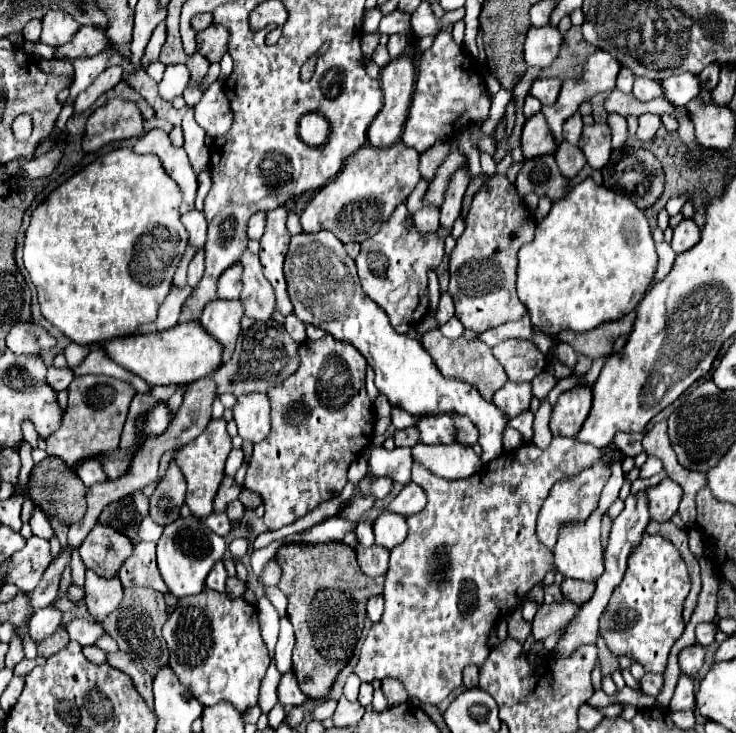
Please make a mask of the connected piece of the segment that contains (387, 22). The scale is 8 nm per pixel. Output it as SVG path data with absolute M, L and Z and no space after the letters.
M396 10L396 12L388 14L388 16L382 16L377 33L396 34L398 30L404 30L404 28L410 28L410 16L406 14L406 18L400 18L400 12Z

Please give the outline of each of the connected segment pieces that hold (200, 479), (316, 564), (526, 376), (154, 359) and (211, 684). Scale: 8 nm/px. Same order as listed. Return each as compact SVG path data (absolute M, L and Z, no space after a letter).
M218 418L218 420L210 420L206 430L196 440L188 442L186 446L182 446L176 452L174 462L178 464L178 468L182 470L186 482L188 482L186 504L190 506L190 510L196 518L206 518L208 514L212 514L212 500L224 478L224 464L226 464L230 450L232 450L232 438L226 432L226 420Z
M344 542L286 544L286 546L282 546L282 550L278 550L276 562L282 568L282 578L278 582L278 588L288 598L288 620L292 622L294 632L296 632L296 646L294 646L294 654L292 654L294 676L300 684L300 690L308 698L320 700L330 692L338 672L350 662L350 658L354 654L354 646L364 628L366 602L370 596L382 592L384 576L366 578L366 574L362 574L360 566L358 566L356 550Z
M502 340L492 348L492 352L514 380L532 380L546 368L546 356L530 340Z
M198 322L176 324L162 332L114 338L114 342L102 342L102 350L116 364L136 372L150 384L192 384L214 372L222 358L222 346Z
M204 588L202 594L178 600L174 612L162 628L162 634L170 650L170 668L180 678L180 682L194 692L200 704L212 706L220 700L228 700L238 712L246 712L258 702L260 680L270 666L270 652L260 636L256 606L248 604L244 598L228 598L226 594L218 594L212 588Z

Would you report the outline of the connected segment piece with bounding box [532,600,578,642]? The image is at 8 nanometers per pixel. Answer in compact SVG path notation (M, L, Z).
M554 602L554 604L540 604L536 618L532 622L532 634L538 642L542 642L546 636L556 632L558 628L566 626L570 618L578 612L578 606L572 602Z

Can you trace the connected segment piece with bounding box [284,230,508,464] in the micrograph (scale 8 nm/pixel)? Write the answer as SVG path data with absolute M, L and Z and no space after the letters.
M320 230L314 234L300 232L300 234L292 236L290 250L288 250L286 262L284 262L284 274L286 274L286 282L288 282L288 294L290 294L290 300L294 304L294 314L304 324L314 324L314 326L326 330L328 334L332 334L336 340L344 340L344 342L354 344L360 350L360 354L368 360L368 364L374 368L376 386L382 394L386 394L390 398L392 406L406 410L414 418L430 416L430 414L468 416L482 434L482 448L484 448L482 462L486 464L486 462L498 458L498 454L502 452L502 432L508 428L506 412L498 410L498 406L494 406L494 402L486 402L482 398L482 394L478 394L476 386L470 386L468 382L462 382L458 378L442 376L442 372L434 366L434 360L430 360L430 354L424 350L424 346L416 338L408 338L406 334L398 334L390 326L386 312L372 298L368 298L362 292L362 286L360 286L360 280L356 274L356 264L346 254L344 244L332 232Z

